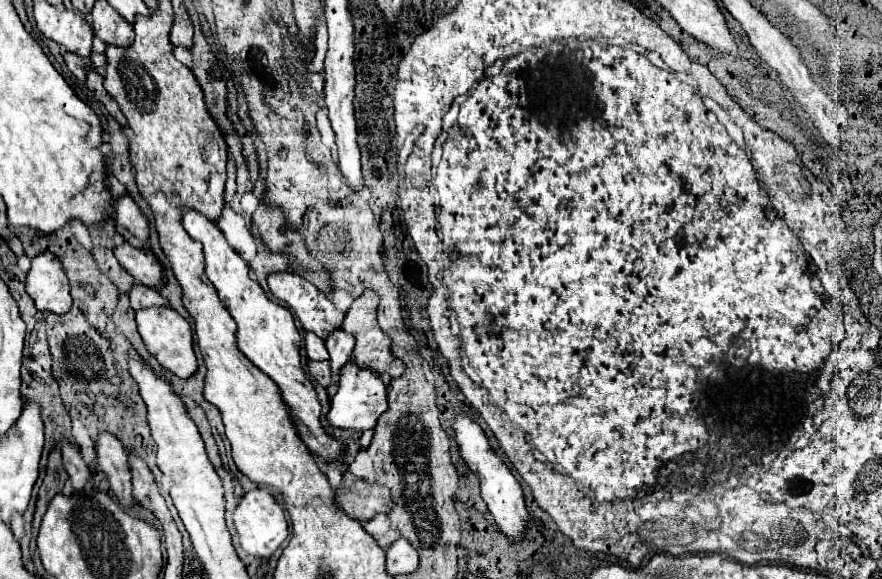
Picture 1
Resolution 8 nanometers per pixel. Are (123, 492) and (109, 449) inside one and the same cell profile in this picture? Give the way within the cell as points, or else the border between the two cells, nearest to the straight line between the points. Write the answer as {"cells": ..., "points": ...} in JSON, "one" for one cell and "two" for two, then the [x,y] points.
{"cells":"one","points":[[118,486],[121,473]]}

